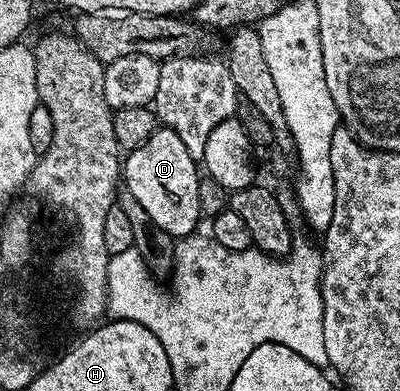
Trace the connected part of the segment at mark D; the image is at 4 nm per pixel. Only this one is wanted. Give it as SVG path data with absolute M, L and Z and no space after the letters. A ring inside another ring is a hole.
M159 126L137 149L126 152L121 163L121 179L125 189L137 197L137 201L149 213L149 217L165 233L173 237L192 234L201 222L197 189L201 178L197 160L189 157L189 149L173 133L173 129ZM196 167L196 168L195 168Z

